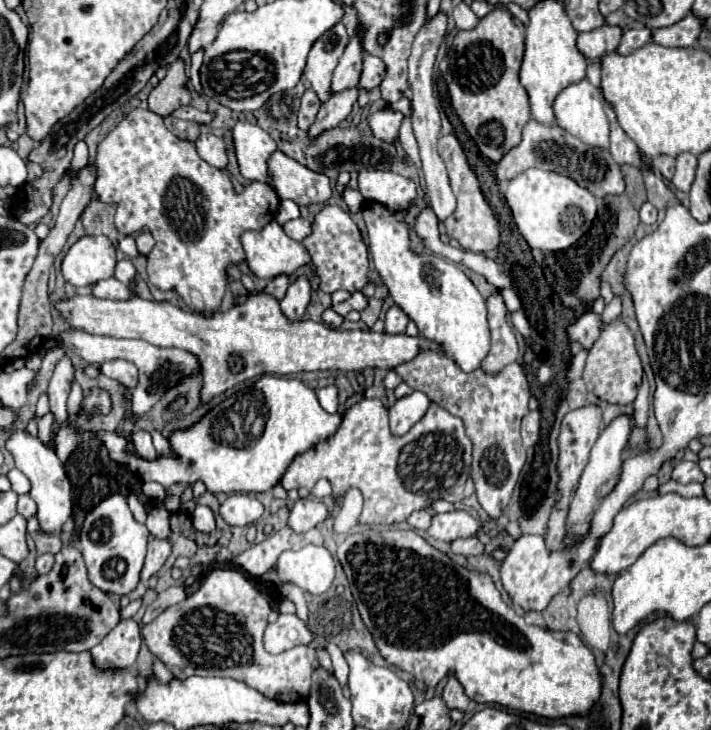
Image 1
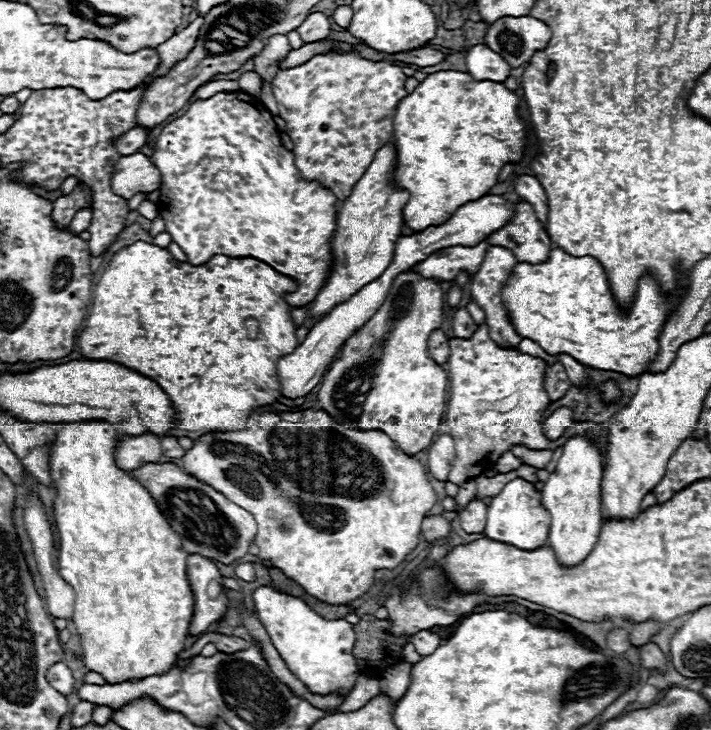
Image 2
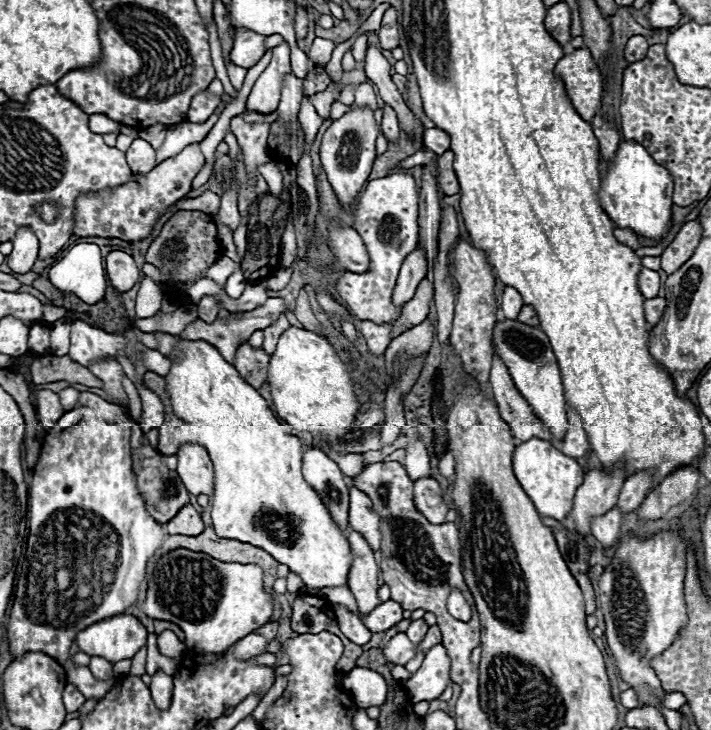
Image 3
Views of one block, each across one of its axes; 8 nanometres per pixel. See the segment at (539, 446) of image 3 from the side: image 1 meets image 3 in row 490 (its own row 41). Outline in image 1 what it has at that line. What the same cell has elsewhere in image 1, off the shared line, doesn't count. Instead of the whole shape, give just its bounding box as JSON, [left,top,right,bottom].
[520,2,586,126]

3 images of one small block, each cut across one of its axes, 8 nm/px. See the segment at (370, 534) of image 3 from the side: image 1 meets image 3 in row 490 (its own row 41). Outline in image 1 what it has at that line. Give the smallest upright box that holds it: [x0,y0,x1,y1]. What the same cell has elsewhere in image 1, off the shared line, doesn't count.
[332,30,364,92]

